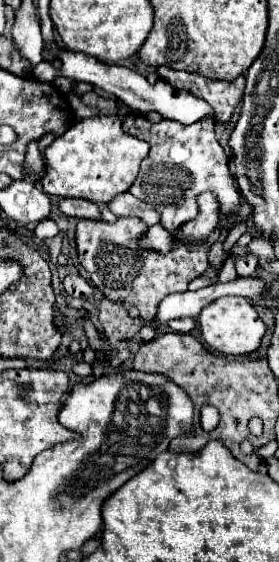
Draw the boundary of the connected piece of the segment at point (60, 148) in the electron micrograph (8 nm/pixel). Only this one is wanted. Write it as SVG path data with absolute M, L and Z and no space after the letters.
M96 116L78 120L68 128L66 134L58 136L46 148L48 172L42 178L44 192L62 198L84 198L94 204L108 204L118 194L128 192L134 178L138 176L140 162L148 154L148 144L130 138L122 130L120 116Z

